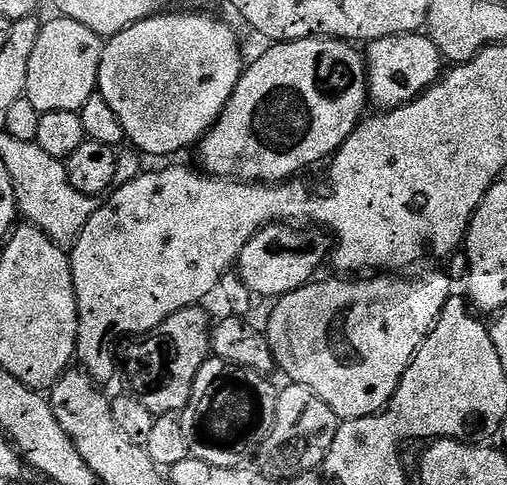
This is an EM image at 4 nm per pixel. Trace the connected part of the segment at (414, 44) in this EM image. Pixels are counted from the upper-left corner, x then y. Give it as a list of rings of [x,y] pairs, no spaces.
[[[422,32],[397,34],[381,38],[365,47],[368,98],[378,108],[403,106],[438,81],[444,70],[444,59],[436,44]]]

